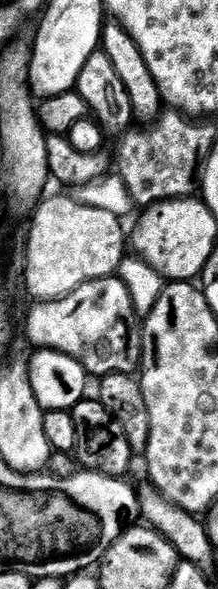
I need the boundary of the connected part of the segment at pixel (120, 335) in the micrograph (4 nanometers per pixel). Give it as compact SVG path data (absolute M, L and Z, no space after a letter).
M116 275L76 287L59 301L40 301L33 306L26 327L38 349L55 349L79 361L87 374L101 379L109 373L139 372L142 363L142 321L134 310L128 287Z

